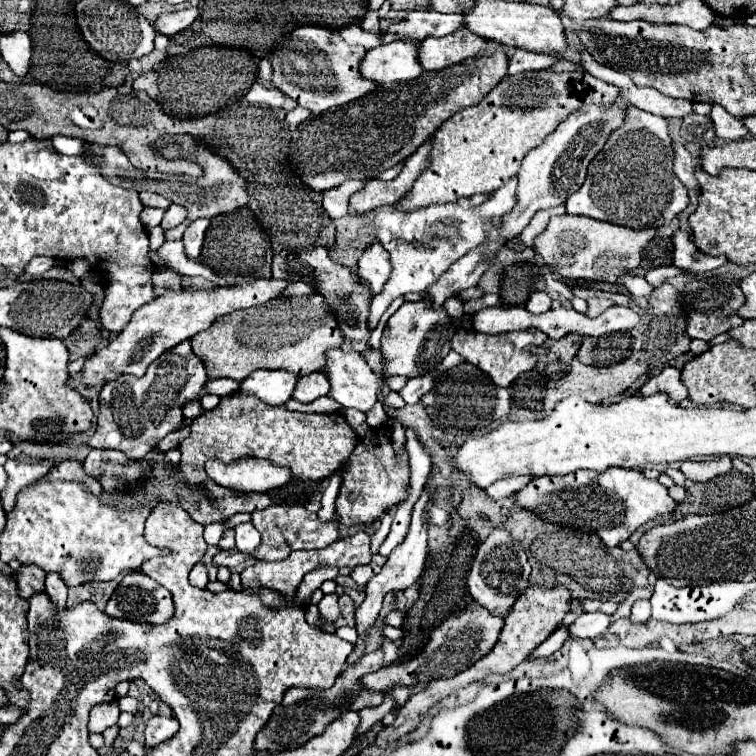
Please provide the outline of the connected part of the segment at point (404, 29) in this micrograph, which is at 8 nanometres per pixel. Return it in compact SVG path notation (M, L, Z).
M411 11L407 21L393 23L389 27L389 33L401 33L405 37L415 37L417 41L423 41L425 37L443 37L453 31L459 31L465 27L463 15L443 15L437 11Z

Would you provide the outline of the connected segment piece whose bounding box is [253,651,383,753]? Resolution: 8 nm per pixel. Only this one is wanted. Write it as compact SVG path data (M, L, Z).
M373 651L359 659L353 667L347 667L337 679L335 685L327 691L321 689L303 689L303 687L293 687L285 693L281 705L273 709L273 715L265 723L265 727L257 733L257 739L253 743L255 751L267 751L267 753L277 753L277 751L287 751L305 745L309 739L321 735L329 723L339 719L341 713L345 711L359 711L363 707L377 707L383 701L383 693L377 691L365 691L359 683L361 675L379 671L383 667L383 653Z

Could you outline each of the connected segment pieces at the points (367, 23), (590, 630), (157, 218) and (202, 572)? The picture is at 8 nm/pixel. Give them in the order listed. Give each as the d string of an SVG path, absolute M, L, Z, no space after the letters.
M371 11L363 21L361 21L361 27L369 33L375 33L375 35L381 35L379 31L379 17L377 17L377 11Z
M595 611L595 613L585 613L581 617L577 617L571 623L571 631L569 637L579 637L579 639L595 639L601 633L605 633L605 629L609 627L609 615Z
M145 207L143 213L141 213L141 223L147 227L147 229L153 229L161 223L163 219L163 211L161 209L151 209L151 207Z
M199 561L199 563L197 563L193 569L191 569L189 581L191 581L195 587L207 587L209 579L207 579L207 569L205 569L203 561Z

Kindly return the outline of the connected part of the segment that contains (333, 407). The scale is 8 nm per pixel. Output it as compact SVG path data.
M327 395L327 397L319 399L319 401L313 401L313 403L305 405L305 411L303 413L335 413L339 409L341 409L341 405L333 397Z

